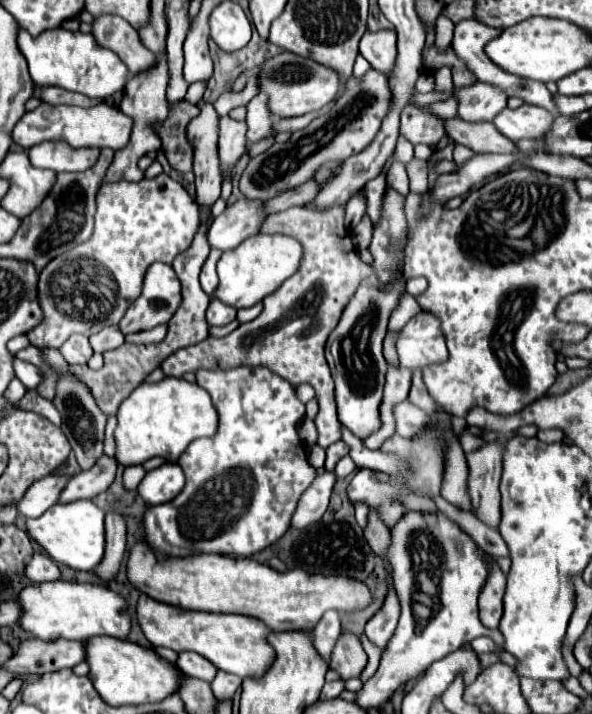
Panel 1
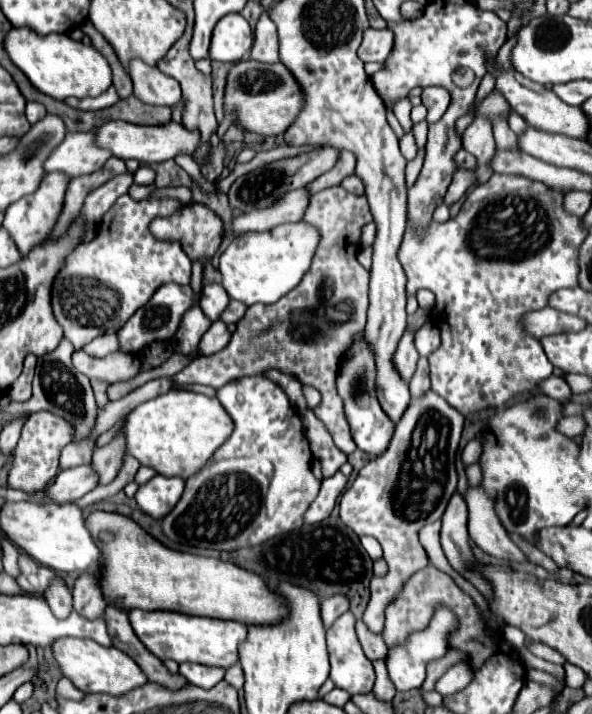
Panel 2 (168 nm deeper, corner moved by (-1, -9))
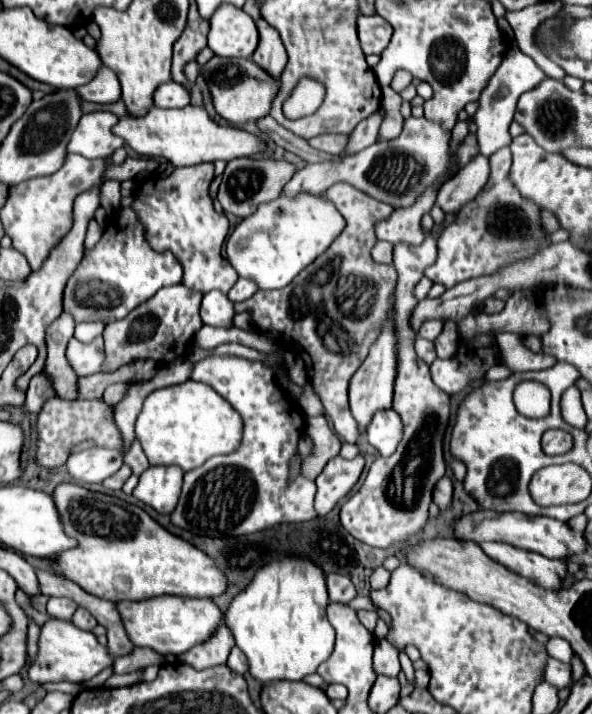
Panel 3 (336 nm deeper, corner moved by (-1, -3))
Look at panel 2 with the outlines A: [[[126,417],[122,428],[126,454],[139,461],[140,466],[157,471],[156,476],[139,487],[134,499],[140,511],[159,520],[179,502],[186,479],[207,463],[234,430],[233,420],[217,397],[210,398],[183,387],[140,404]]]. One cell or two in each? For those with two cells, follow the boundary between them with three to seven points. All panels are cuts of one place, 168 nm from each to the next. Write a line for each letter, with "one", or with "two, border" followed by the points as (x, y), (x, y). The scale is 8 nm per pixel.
A: two, border (157, 473), (178, 476), (185, 480)

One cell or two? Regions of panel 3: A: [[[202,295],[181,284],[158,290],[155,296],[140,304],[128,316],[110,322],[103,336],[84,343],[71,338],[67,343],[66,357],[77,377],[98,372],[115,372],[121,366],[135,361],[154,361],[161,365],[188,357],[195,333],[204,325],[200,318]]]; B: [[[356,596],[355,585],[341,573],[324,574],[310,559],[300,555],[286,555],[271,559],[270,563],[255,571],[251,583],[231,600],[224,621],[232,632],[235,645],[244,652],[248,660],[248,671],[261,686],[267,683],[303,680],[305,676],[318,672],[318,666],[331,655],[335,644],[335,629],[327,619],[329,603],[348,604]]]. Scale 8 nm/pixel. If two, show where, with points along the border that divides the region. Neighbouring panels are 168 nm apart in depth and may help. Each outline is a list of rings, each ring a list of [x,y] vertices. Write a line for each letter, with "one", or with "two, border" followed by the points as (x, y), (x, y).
A: two, border (103, 336), (103, 353), (101, 370)
B: two, border (326, 575), (327, 596), (330, 602)

